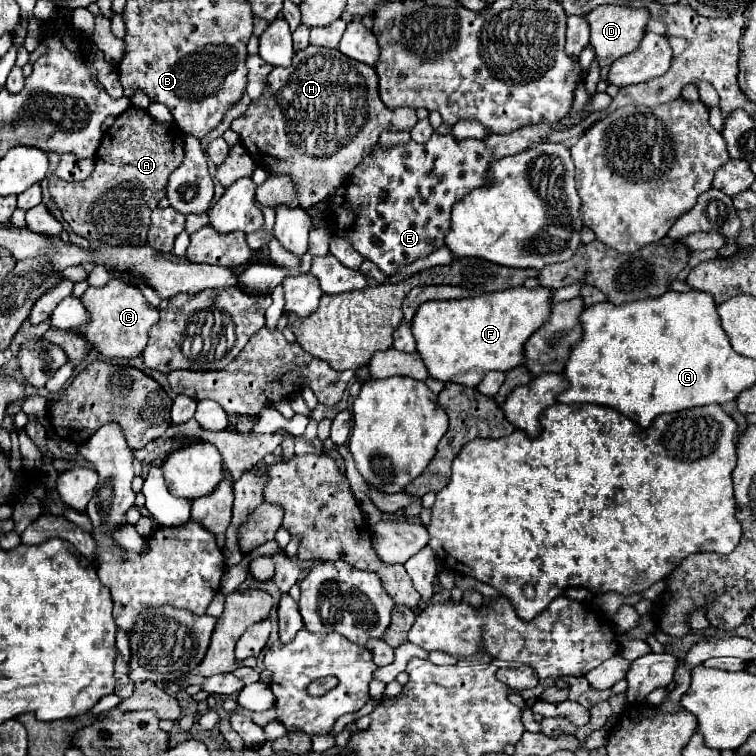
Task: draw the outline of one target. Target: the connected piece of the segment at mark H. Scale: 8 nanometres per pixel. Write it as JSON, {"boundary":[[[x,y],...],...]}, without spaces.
{"boundary":[[[309,45],[305,51],[293,55],[293,63],[289,67],[277,67],[269,73],[261,99],[253,101],[245,117],[235,119],[231,129],[239,135],[243,147],[259,167],[267,169],[271,175],[287,175],[295,183],[299,205],[309,209],[329,197],[329,191],[333,191],[333,187],[337,187],[337,183],[341,183],[357,163],[361,163],[363,155],[379,141],[381,131],[409,131],[417,123],[415,109],[389,109],[381,101],[377,85],[379,77],[375,67],[349,59],[337,49]]]}

